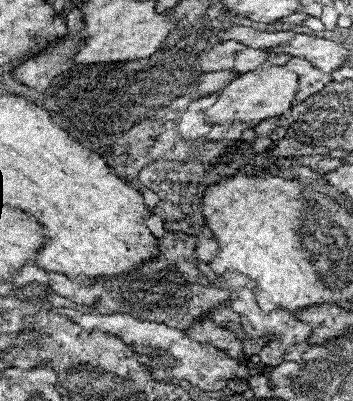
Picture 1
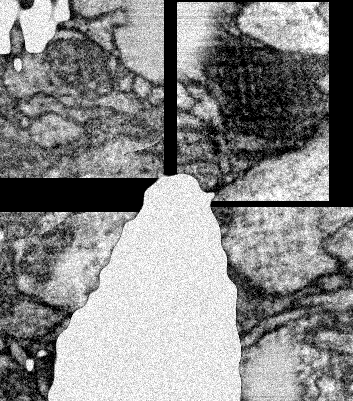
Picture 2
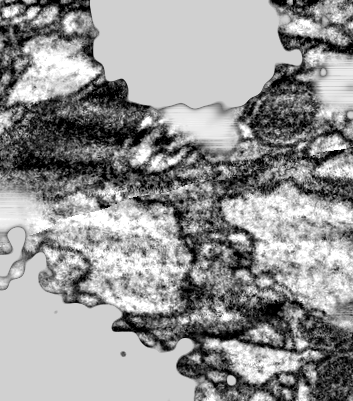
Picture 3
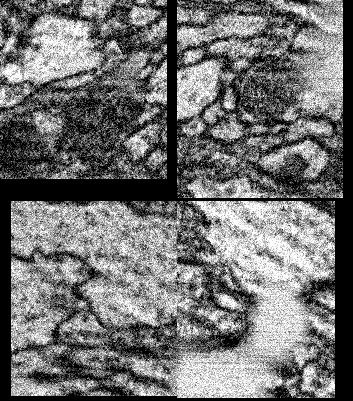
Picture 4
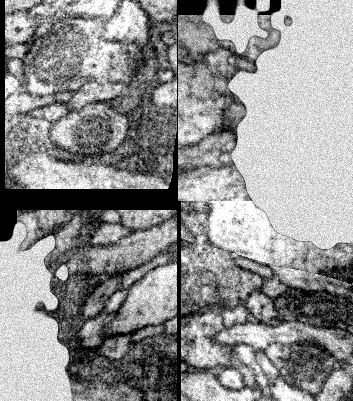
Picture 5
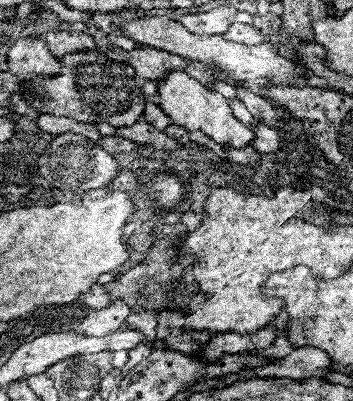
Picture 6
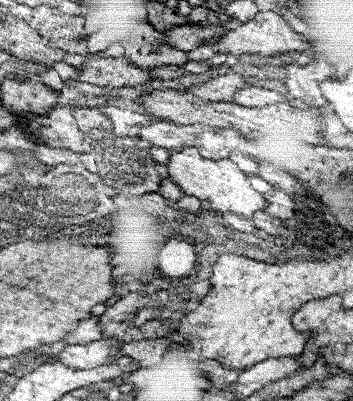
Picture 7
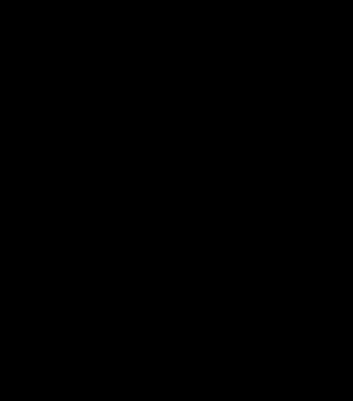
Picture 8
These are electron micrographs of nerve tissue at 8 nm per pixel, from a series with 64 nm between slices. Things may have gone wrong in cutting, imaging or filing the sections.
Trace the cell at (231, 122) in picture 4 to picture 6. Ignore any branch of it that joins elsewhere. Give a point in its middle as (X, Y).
(141, 133)

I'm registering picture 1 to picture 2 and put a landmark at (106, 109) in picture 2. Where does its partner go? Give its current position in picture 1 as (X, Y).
(294, 159)

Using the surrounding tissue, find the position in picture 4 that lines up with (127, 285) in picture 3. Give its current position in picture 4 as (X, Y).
(117, 291)

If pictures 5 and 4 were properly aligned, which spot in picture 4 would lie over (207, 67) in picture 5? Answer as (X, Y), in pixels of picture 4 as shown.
(56, 275)

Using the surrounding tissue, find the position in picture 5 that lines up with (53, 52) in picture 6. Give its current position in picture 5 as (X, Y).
(102, 21)

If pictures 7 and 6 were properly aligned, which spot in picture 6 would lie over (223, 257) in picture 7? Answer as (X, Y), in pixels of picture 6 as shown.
(212, 193)

